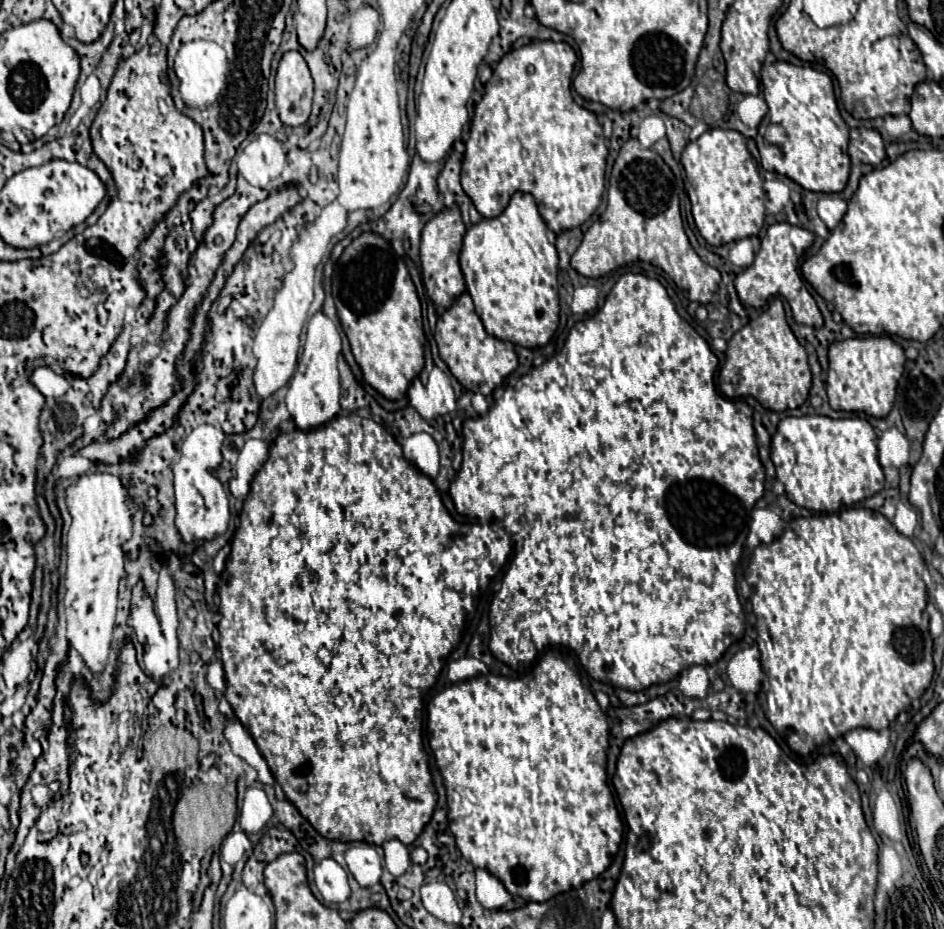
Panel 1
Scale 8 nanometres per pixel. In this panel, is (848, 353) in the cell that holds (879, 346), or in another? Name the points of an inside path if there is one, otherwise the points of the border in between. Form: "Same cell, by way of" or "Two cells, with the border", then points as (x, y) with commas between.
Same cell, by way of (849, 351)

